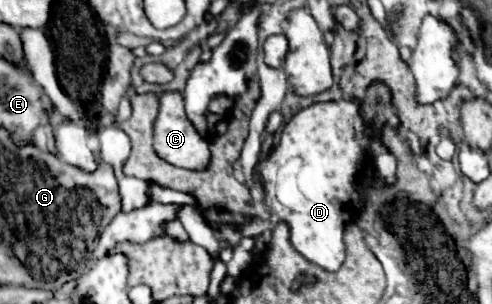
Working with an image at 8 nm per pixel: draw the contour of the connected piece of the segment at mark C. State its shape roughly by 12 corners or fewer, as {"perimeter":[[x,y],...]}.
{"perimeter":[[180,92],[160,94],[154,150],[166,162],[204,170],[208,142],[184,114]]}

